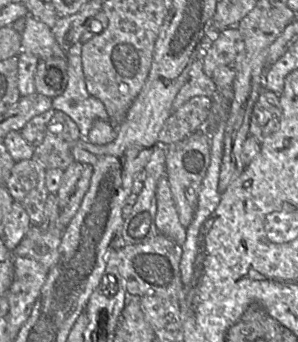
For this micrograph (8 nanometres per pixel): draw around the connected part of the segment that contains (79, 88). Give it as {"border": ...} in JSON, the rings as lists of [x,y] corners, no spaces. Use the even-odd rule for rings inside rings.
{"border":[[[81,44],[66,51],[69,79],[63,93],[52,101],[52,110],[67,112],[77,124],[82,140],[86,140],[96,120],[108,120],[104,104],[91,96],[86,88],[82,68]]]}

